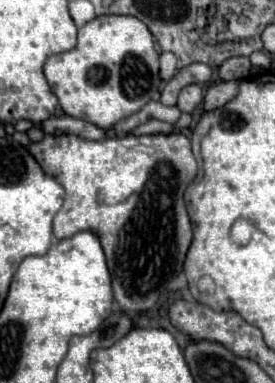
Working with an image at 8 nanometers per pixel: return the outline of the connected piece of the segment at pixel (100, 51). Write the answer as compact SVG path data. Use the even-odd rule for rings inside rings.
M97 16L79 28L79 42L73 50L49 56L45 62L45 78L53 84L53 92L65 114L97 124L99 128L113 128L115 122L139 112L149 100L159 96L159 54L155 50L153 34L135 16Z

